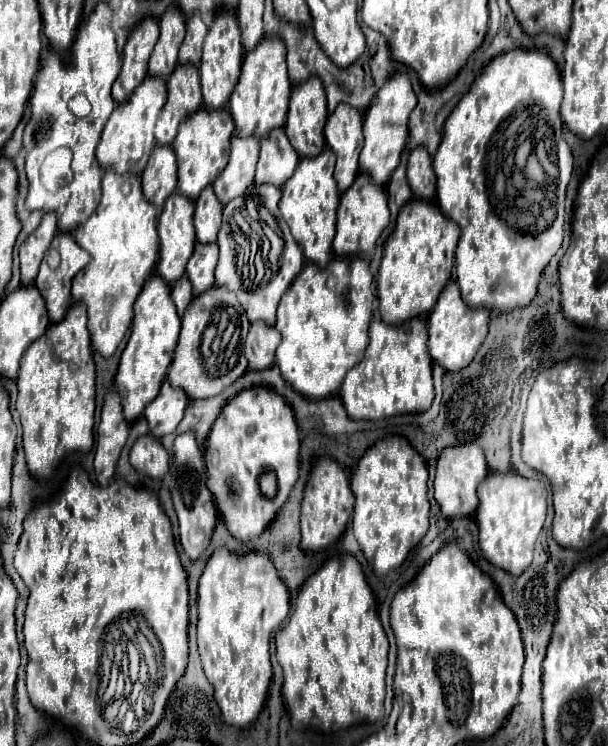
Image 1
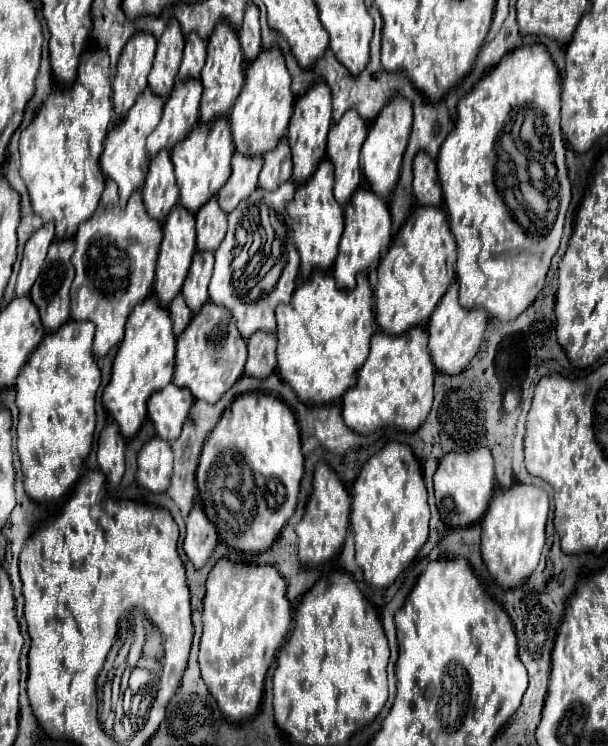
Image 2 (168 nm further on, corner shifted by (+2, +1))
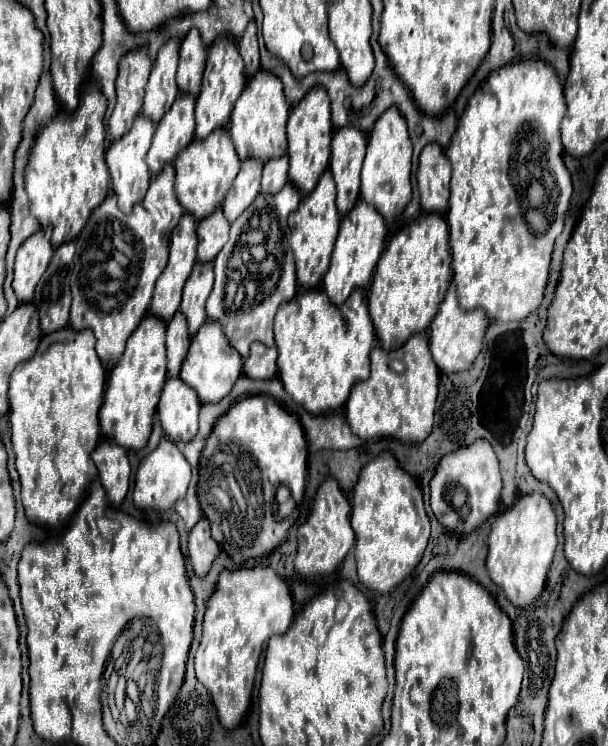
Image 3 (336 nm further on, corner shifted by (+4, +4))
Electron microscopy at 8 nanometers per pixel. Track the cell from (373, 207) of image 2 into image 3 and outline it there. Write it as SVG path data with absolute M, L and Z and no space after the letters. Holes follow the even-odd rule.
M357 200L355 208L341 218L341 230L337 238L337 246L333 250L331 266L323 278L323 290L329 294L329 300L335 306L341 306L345 298L349 298L353 288L365 288L371 282L375 264L387 242L387 222L385 218L369 206L365 200Z

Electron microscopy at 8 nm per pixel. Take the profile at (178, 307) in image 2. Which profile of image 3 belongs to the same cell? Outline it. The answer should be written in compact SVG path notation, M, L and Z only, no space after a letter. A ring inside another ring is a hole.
M177 312L167 322L167 376L169 378L179 374L187 348L189 348L189 328L187 328L185 316Z

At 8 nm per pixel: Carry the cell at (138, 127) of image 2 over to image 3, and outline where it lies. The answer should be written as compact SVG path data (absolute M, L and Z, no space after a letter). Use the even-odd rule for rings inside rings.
M139 114L131 126L131 130L119 138L119 140L113 140L105 152L105 162L107 162L107 168L109 168L109 174L111 174L111 184L113 184L113 190L117 194L117 200L119 200L119 210L123 214L129 214L129 210L141 202L141 198L145 196L145 190L149 186L149 178L151 178L151 172L145 164L145 154L151 146L151 138L153 138L153 132L155 132L155 122L143 114Z

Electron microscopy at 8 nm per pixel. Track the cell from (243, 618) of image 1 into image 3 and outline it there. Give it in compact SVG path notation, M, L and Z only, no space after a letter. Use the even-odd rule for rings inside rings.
M269 566L221 570L215 592L207 602L203 638L195 654L195 674L211 692L219 722L225 728L235 728L245 716L261 650L271 636L285 634L291 620L293 600L289 588Z

